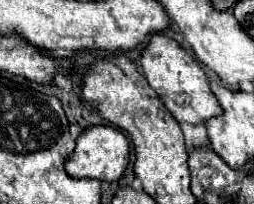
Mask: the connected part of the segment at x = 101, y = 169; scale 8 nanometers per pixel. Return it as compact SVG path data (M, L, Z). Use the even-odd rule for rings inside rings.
M96 125L80 133L76 139L76 149L66 161L66 173L74 179L98 179L114 183L124 173L126 165L130 161L130 147L124 133L112 125Z

